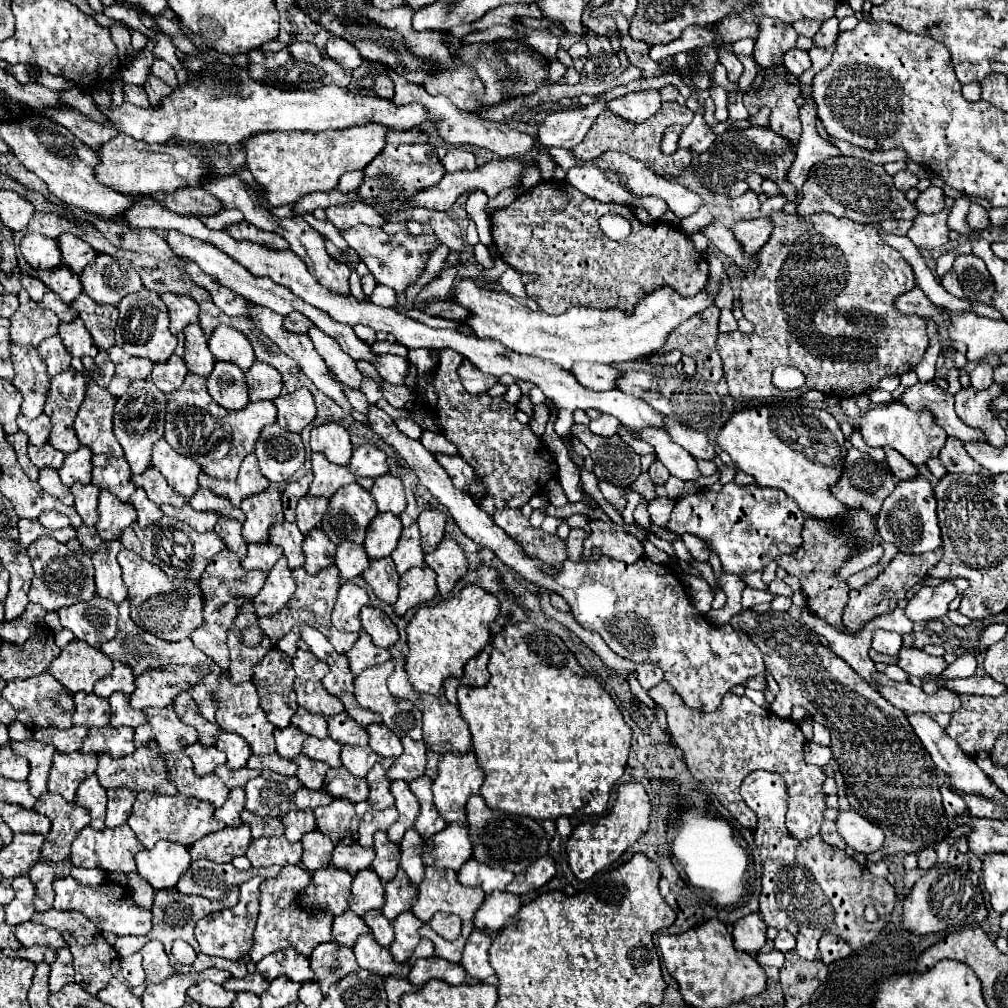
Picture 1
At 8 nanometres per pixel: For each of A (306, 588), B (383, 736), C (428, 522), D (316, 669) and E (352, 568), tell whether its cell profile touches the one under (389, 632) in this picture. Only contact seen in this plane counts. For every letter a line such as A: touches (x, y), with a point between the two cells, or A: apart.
A: apart
B: apart
C: apart
D: apart
E: apart

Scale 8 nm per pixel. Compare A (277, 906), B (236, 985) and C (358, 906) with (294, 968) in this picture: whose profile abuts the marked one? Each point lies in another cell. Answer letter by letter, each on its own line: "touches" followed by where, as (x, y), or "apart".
A: touches (283, 949)
B: touches (263, 977)
C: apart

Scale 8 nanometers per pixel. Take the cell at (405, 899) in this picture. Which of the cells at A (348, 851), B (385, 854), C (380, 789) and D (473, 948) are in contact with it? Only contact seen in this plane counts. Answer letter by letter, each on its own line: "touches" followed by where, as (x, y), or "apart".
A: apart
B: touches (393, 877)
C: apart
D: apart

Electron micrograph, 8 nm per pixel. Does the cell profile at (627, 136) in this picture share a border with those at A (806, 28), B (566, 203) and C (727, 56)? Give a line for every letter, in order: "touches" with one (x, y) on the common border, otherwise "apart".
A: apart
B: apart
C: apart

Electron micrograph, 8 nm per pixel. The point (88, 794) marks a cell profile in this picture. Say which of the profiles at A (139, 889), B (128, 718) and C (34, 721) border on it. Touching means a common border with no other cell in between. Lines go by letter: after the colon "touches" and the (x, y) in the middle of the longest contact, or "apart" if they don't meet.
A: apart
B: apart
C: apart

